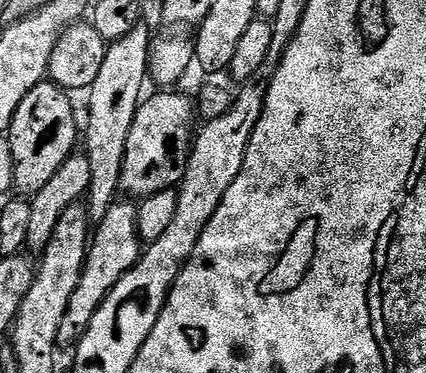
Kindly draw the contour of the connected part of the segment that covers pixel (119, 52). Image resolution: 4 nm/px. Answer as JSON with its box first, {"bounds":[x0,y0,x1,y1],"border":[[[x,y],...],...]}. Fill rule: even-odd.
{"bounds":[83,23,149,219],"border":[[[142,23],[123,39],[112,42],[98,77],[87,89],[89,95],[89,126],[83,129],[83,149],[91,165],[91,183],[87,194],[87,208],[94,218],[100,219],[115,203],[121,187],[123,159],[127,151],[127,135],[131,135],[131,123],[135,123],[137,109],[146,92],[149,71],[148,24]]]}

